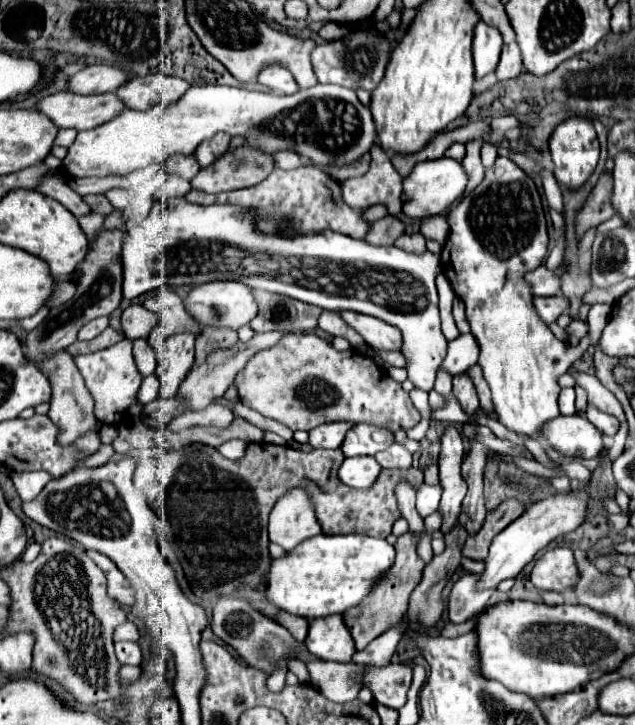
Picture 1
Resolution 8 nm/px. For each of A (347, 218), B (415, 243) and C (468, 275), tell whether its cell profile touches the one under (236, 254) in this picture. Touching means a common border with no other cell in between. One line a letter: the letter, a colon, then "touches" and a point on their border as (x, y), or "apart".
A: touches (272, 232)
B: touches (408, 250)
C: touches (440, 262)

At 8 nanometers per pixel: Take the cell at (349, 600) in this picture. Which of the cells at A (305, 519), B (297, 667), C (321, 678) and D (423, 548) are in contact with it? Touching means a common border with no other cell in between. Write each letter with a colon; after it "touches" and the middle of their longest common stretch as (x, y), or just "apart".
A: touches (302, 541)
B: apart
C: apart
D: apart

